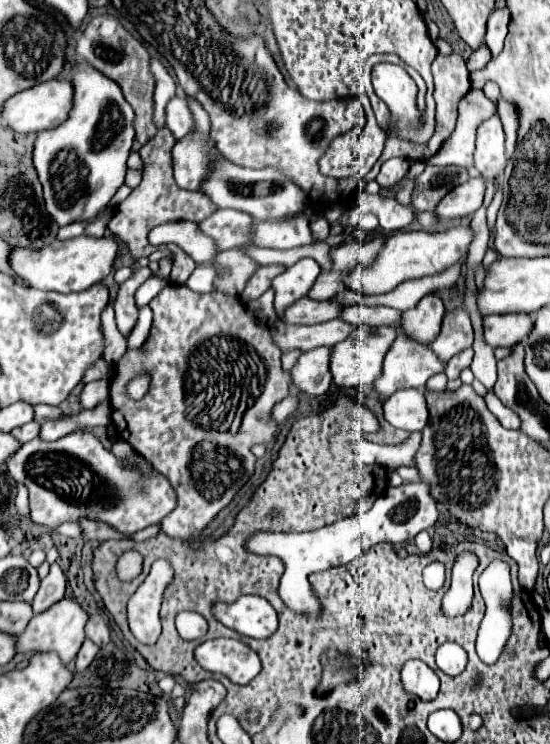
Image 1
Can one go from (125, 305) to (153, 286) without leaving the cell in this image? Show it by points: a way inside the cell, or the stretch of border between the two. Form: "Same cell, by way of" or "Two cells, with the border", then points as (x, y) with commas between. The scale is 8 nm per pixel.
Two cells, with the border (138, 308), (135, 300), (136, 291), (140, 288), (140, 285), (142, 285), (142, 283), (145, 283), (153, 274)

